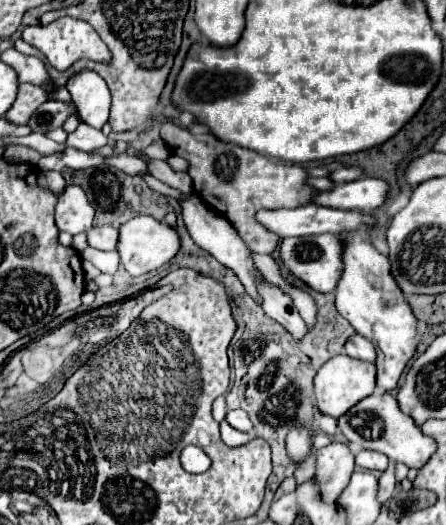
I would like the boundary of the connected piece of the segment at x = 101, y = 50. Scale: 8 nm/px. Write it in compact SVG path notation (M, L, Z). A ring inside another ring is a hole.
M62 18L60 22L52 22L48 26L26 26L22 30L22 38L30 46L38 48L46 56L46 60L60 72L68 70L74 62L78 62L82 58L88 58L94 62L110 62L110 58L112 58L108 46L96 34L96 30L90 24L86 24L82 20L74 20L74 18Z

